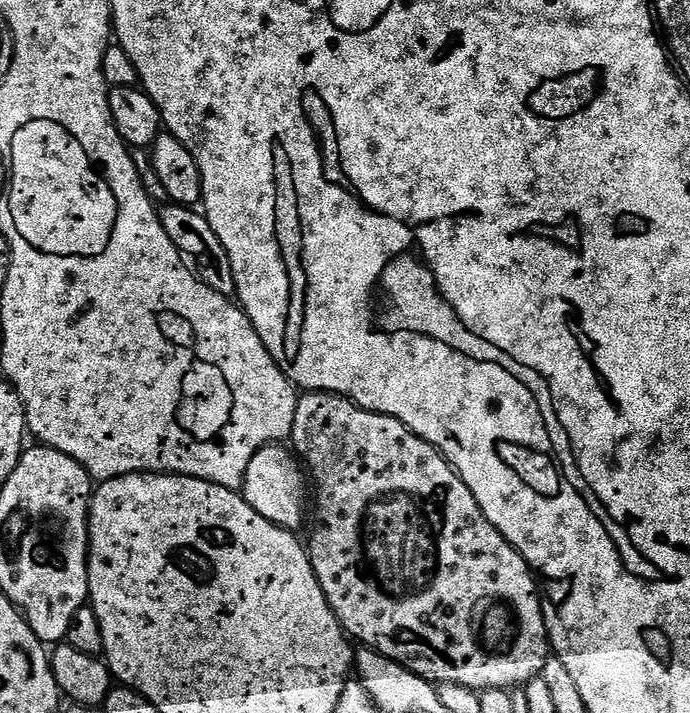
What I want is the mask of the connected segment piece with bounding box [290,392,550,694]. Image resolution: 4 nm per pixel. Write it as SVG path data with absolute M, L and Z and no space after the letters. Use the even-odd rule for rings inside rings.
M304 392L297 399L290 448L306 469L311 483L312 480L316 483L316 525L312 528L312 537L306 540L308 559L312 561L312 569L322 586L322 594L326 594L328 604L338 618L340 627L353 641L361 640L364 643L361 645L367 646L371 651L380 652L386 658L395 660L397 664L403 664L415 676L420 676L433 685L457 684L463 688L471 688L477 694L489 690L520 690L543 673L544 664L550 658L550 645L548 631L544 625L544 606L538 591L537 577L522 558L522 554L518 554L518 550L510 546L510 542L506 542L500 531L485 518L474 494L470 494L466 482L462 482L460 475L452 469L452 465L437 448L414 435L407 426L398 422L398 418L367 412L366 409L359 408L354 401L344 396L335 396L332 392ZM490 590L500 590L500 598L510 600L510 604L514 604L514 610L518 612L518 622L506 622L506 626L502 626L504 634L500 636L498 654L496 658L490 656L490 660L486 660L486 656L478 652L470 636L468 618L472 608L464 610L464 604L472 602L470 606L474 606L474 600L478 602L478 594L490 596ZM512 636L520 638L516 640L516 650L512 650Z

